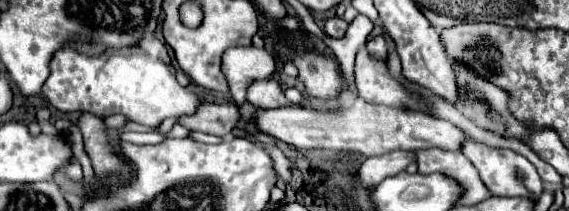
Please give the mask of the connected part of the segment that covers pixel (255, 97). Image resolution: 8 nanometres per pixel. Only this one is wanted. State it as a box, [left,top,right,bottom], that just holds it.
[248,79,288,109]

